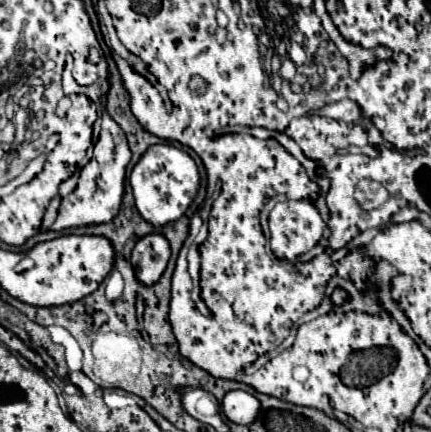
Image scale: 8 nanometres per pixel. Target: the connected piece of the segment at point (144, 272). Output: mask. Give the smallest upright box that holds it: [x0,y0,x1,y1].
[133,233,171,285]

